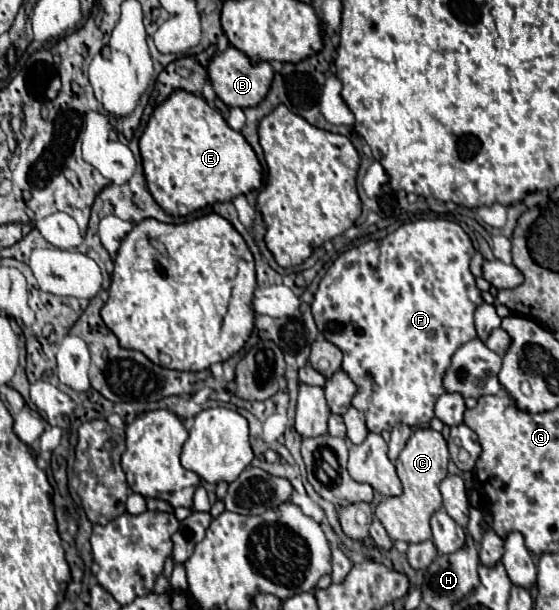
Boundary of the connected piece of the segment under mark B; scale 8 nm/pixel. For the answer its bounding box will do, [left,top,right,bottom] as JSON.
[209,46,273,108]

